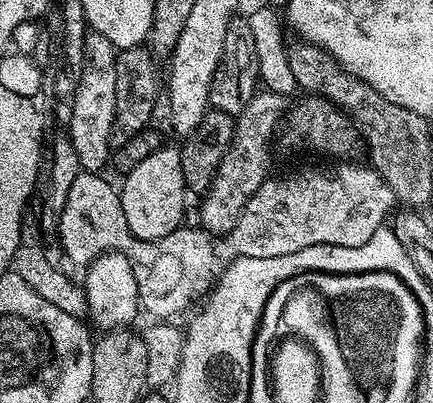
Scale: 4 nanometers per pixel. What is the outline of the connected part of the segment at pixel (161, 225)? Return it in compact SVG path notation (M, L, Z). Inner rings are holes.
M162 146L146 156L123 181L118 195L129 230L137 240L161 239L181 227L188 189L182 176L181 156L175 147Z

